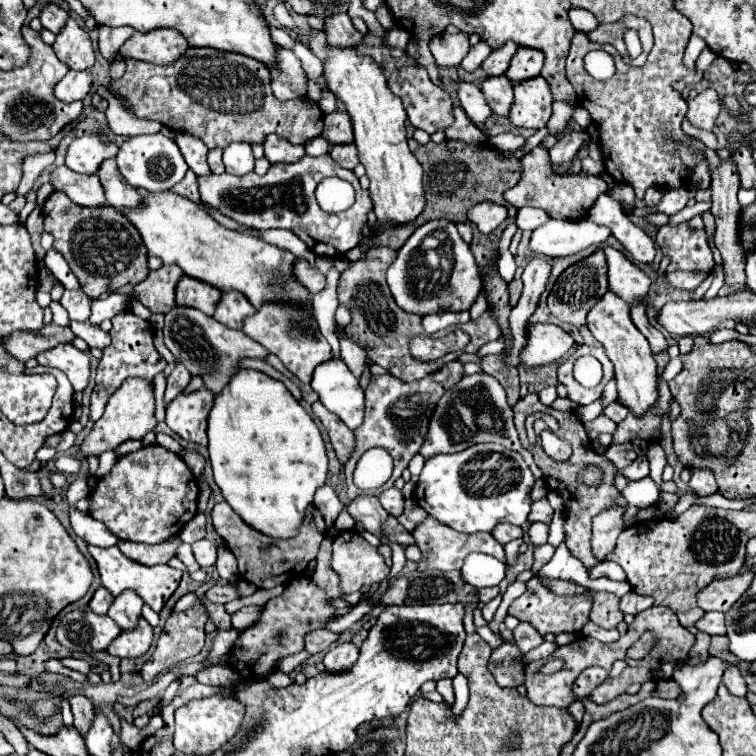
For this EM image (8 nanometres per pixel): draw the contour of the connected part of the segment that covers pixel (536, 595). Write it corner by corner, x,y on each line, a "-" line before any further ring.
538,576
530,578
526,582
526,592
516,598
508,610
510,616
516,616
520,622
528,622
532,624
542,636
544,634
562,634
562,632
580,632
584,628
584,624
590,620
590,606
592,602
588,602
588,598
584,596
572,596
572,598
560,598
556,594
552,594
548,588
542,586
542,582
538,580

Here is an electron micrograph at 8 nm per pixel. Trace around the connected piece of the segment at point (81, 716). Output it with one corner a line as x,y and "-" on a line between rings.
78,694
78,696
70,696
68,702
70,702
70,706
72,706
74,726
76,726
78,732
84,736
84,734
88,732
88,726
92,726
92,714
94,714
92,700

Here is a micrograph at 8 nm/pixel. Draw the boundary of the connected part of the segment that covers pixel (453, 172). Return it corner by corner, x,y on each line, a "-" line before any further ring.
410,138
408,146
410,146
412,154
418,158
418,162
424,166
426,210
416,222
412,222
408,226
398,226
398,228
380,226
380,232
378,232
378,244
380,246
392,246
398,250
418,226
422,226
424,222
434,220
434,218
448,218
454,222
468,224
466,212
472,206
486,202
486,200
502,204
504,202
502,192
506,188
516,186
522,178
522,162
514,156
510,156
510,158
504,156
502,152
498,152
488,142
466,144
462,140
444,140
442,144
428,142
426,146
422,146
414,138

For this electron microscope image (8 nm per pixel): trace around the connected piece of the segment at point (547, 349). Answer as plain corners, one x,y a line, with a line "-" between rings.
532,324
528,326
528,346
522,354
522,364
526,366
544,366
550,362
562,360
572,348
576,340
556,324

